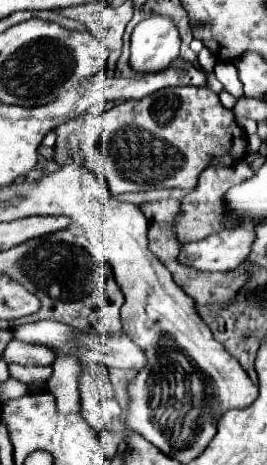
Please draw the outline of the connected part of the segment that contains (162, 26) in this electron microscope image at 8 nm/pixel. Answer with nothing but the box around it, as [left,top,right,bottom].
[129,19,181,75]

